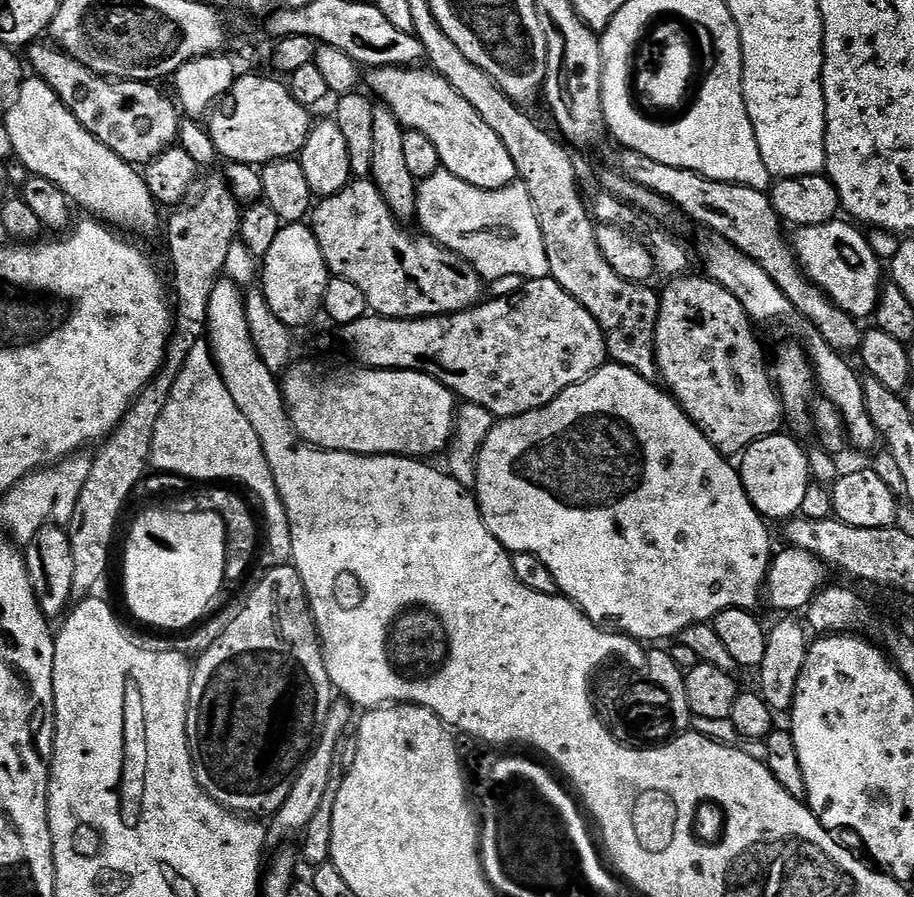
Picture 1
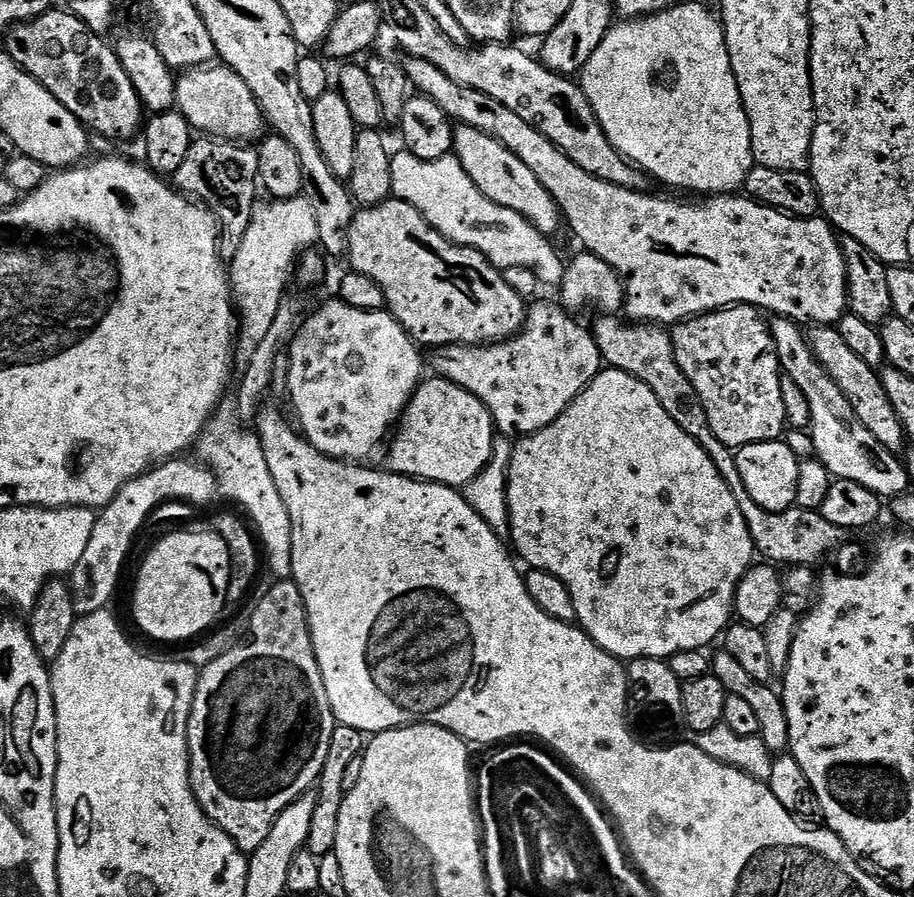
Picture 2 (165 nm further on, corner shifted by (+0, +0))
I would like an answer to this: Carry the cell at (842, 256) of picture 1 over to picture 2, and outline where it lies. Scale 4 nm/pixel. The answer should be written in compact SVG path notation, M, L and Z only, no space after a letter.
M409 59L404 64L404 73L408 76L409 85L419 95L438 102L438 106L442 106L442 110L449 120L457 125L465 124L474 130L482 130L482 134L490 134L490 138L502 142L506 146L506 150L518 154L518 158L522 158L522 162L526 162L526 166L530 166L530 170L534 170L538 182L542 182L542 186L550 194L550 198L554 198L554 202L560 207L560 215L566 228L569 228L580 239L579 247L585 252L592 252L598 258L602 258L602 262L611 266L624 281L623 311L628 312L626 316L629 321L675 326L694 316L704 316L707 312L717 312L720 308L746 304L757 310L763 310L765 313L773 312L771 315L776 318L795 320L801 326L807 325L807 320L812 326L836 326L849 311L848 275L844 255L840 249L840 236L827 219L789 216L787 212L779 212L773 208L767 208L765 204L760 204L756 200L749 200L744 194L712 194L707 198L693 199L696 200L693 204L683 204L680 200L663 200L662 197L652 196L653 194L648 192L635 192L626 190L622 186L614 186L602 178L594 178L590 174L586 174L586 170L582 170L582 166L578 166L566 153L558 150L558 146L554 146L554 142L550 142L550 138L546 138L546 134L534 130L534 126L530 126L530 122L522 122L522 118L518 118L518 114L514 114L514 110L506 110L506 106L502 106L502 102L490 98L490 94L482 94L482 90L474 90L462 86L458 82L450 82L450 78L446 78L446 74L442 74L442 70L438 70L438 66L430 66L430 62Z

